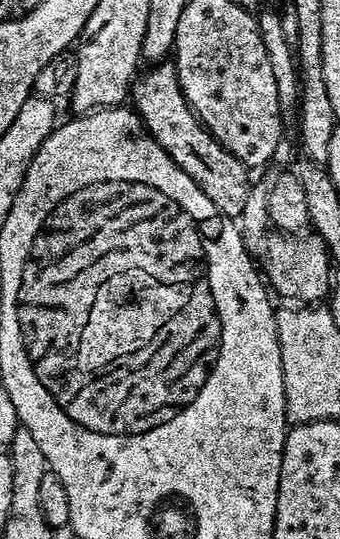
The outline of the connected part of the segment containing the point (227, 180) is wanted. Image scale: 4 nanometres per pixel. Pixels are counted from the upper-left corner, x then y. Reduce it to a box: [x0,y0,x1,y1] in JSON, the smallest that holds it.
[131,64,251,218]

